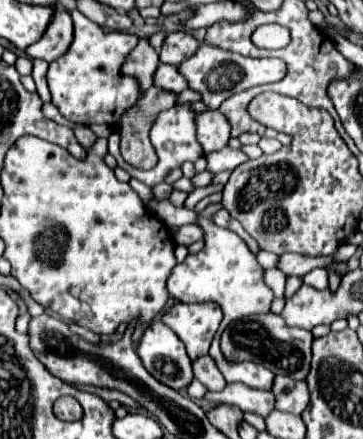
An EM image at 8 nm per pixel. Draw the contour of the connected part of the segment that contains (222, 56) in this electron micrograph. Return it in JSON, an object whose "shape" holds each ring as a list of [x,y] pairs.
{"shape":[[[207,41],[199,45],[197,53],[191,59],[181,63],[179,71],[181,75],[185,75],[189,87],[203,95],[203,103],[209,105],[209,109],[219,109],[223,99],[229,99],[239,91],[245,91],[263,83],[275,83],[285,75],[285,67],[281,59],[245,59],[243,55],[213,47]]]}

